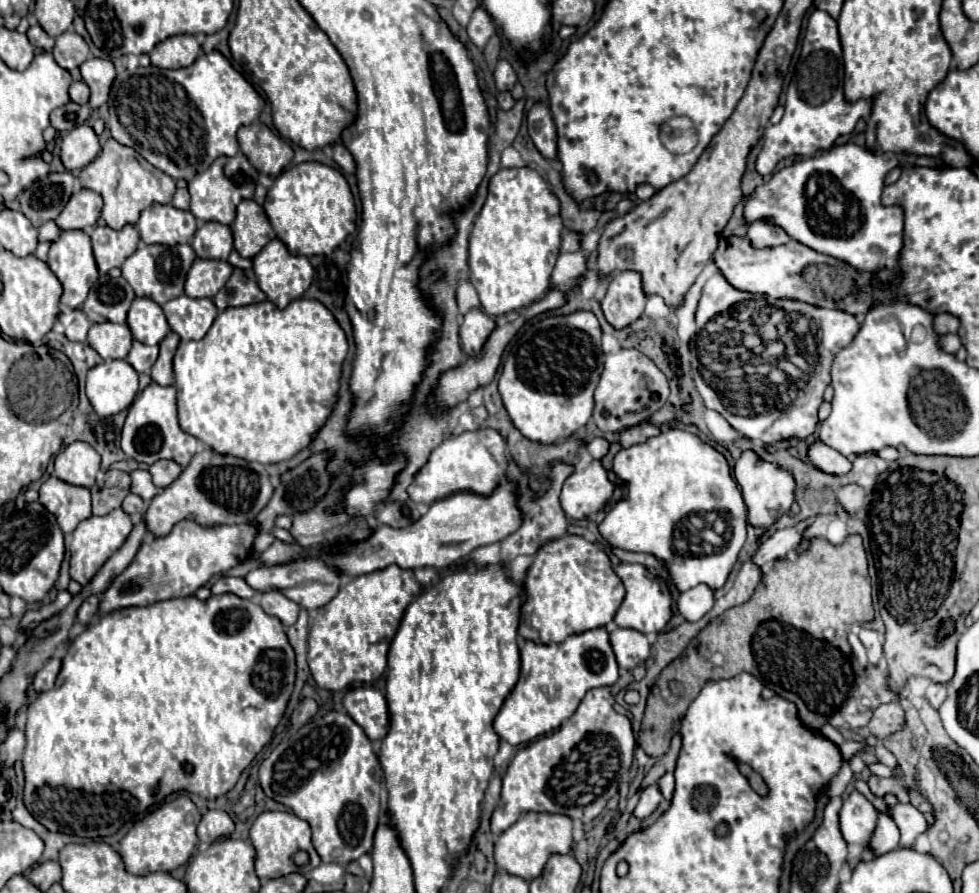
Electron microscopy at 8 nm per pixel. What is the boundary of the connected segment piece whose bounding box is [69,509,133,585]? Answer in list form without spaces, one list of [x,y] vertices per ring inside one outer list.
[[[115,509],[109,515],[89,517],[87,521],[83,521],[73,531],[71,545],[69,545],[69,549],[71,549],[71,579],[75,579],[81,585],[89,583],[93,579],[93,575],[97,573],[97,569],[101,569],[101,565],[125,543],[131,529],[133,529],[133,523],[123,509]]]

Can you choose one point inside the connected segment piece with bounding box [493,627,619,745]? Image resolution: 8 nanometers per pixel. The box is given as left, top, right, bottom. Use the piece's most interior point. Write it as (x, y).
(553, 679)

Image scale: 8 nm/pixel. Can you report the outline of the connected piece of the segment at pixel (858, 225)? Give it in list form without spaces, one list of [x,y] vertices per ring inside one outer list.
[[[855,143],[833,147],[817,157],[795,161],[793,165],[777,171],[771,181],[757,187],[745,205],[745,219],[753,223],[761,217],[769,217],[775,225],[781,225],[791,239],[815,249],[817,253],[845,261],[857,271],[873,273],[881,283],[899,281],[899,255],[903,249],[903,207],[881,205],[885,177],[897,165],[899,159],[895,153],[871,153],[869,149]]]

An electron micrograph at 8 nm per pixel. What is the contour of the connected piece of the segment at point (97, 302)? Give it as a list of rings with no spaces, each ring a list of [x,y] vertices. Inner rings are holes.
[[[101,273],[83,303],[83,313],[93,323],[103,323],[103,321],[125,323],[133,299],[135,293],[123,277],[113,279],[107,273]]]

